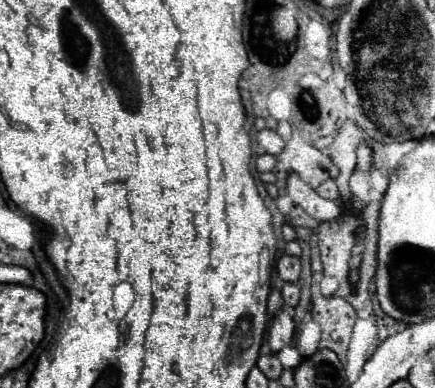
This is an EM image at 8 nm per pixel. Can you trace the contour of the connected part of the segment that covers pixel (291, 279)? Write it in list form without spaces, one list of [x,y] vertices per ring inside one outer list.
[[[282,255],[278,259],[278,275],[286,283],[298,283],[300,281],[300,259]]]

